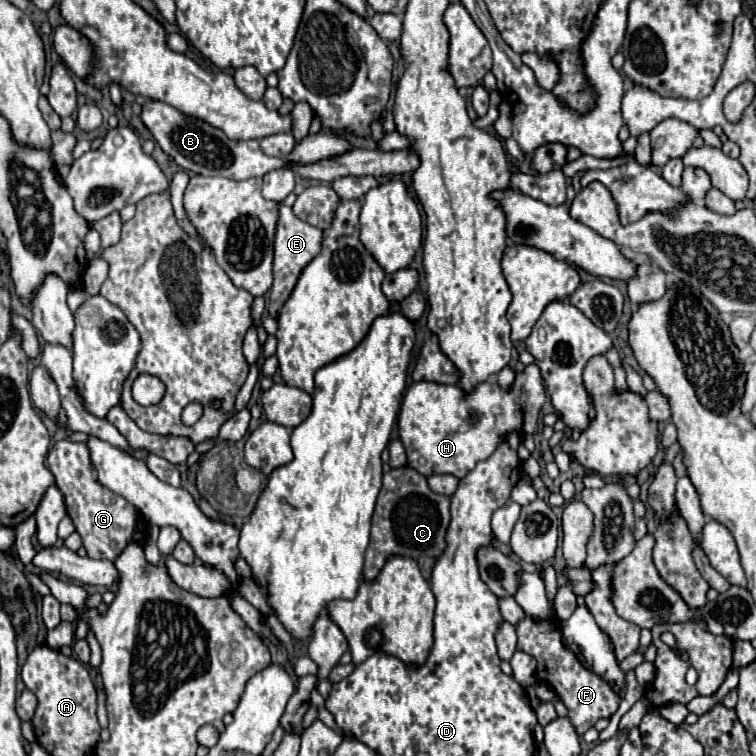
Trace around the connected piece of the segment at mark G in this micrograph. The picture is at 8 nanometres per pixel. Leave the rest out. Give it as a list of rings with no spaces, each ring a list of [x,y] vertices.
[[[69,438],[59,440],[49,450],[47,462],[49,462],[49,470],[55,476],[57,488],[65,496],[67,514],[73,520],[89,558],[115,560],[129,540],[141,540],[141,532],[137,530],[135,506],[95,480],[91,470],[89,446],[85,442],[73,442]]]

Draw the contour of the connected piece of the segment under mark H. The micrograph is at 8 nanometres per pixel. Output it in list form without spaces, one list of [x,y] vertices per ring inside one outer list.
[[[529,364],[525,372],[515,376],[511,390],[503,390],[495,382],[485,382],[479,384],[473,394],[465,394],[459,386],[413,382],[405,392],[397,420],[409,466],[423,476],[465,476],[479,460],[489,458],[499,438],[505,438],[511,430],[533,434],[545,398],[541,372],[535,364]]]

